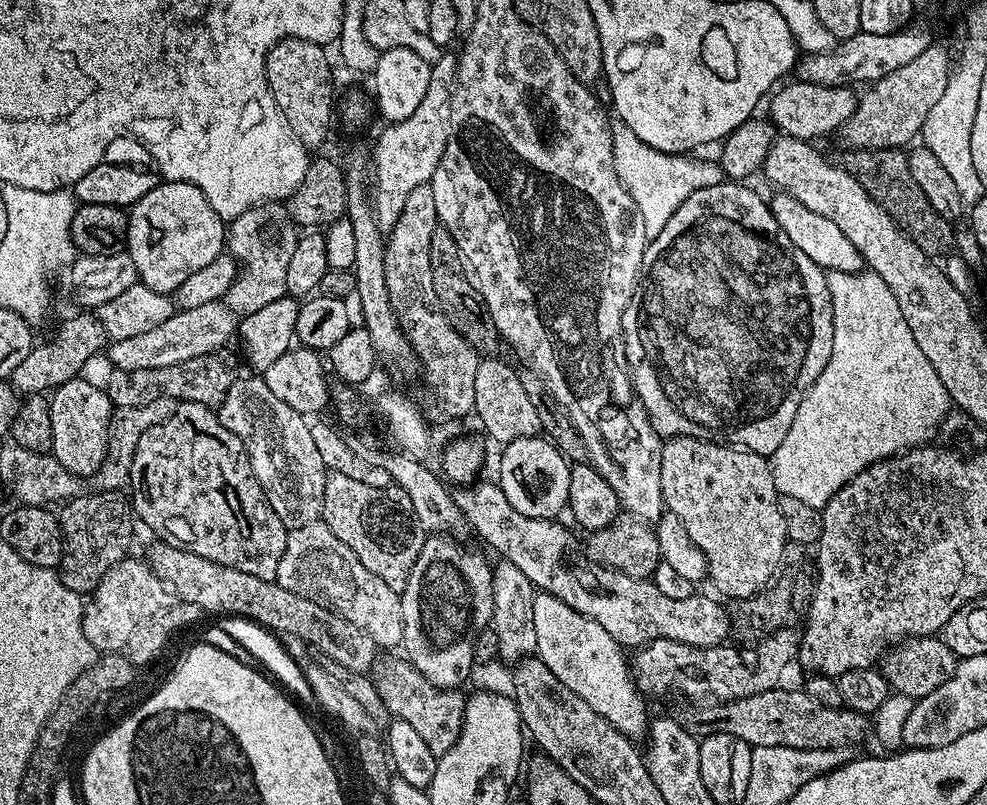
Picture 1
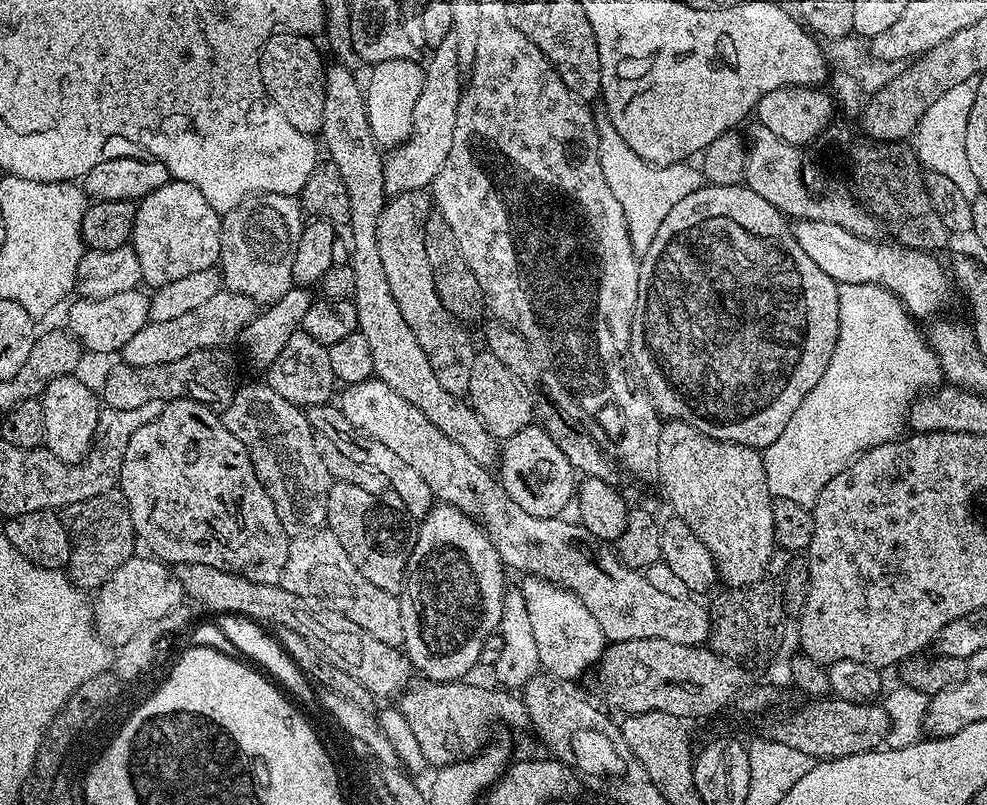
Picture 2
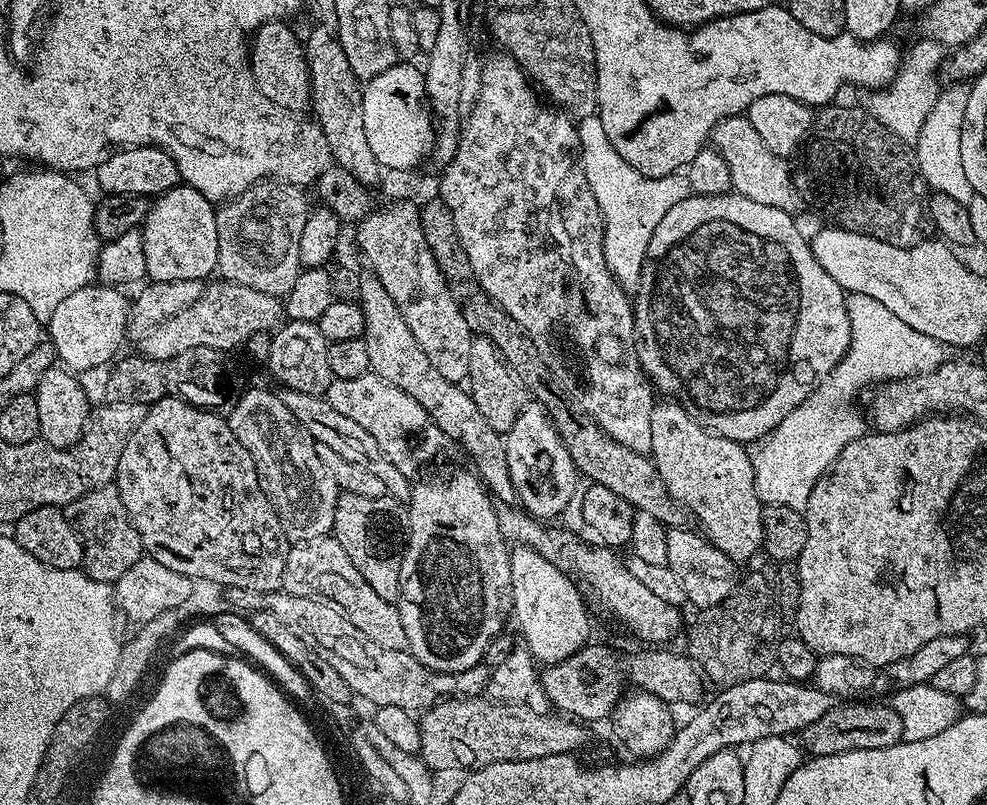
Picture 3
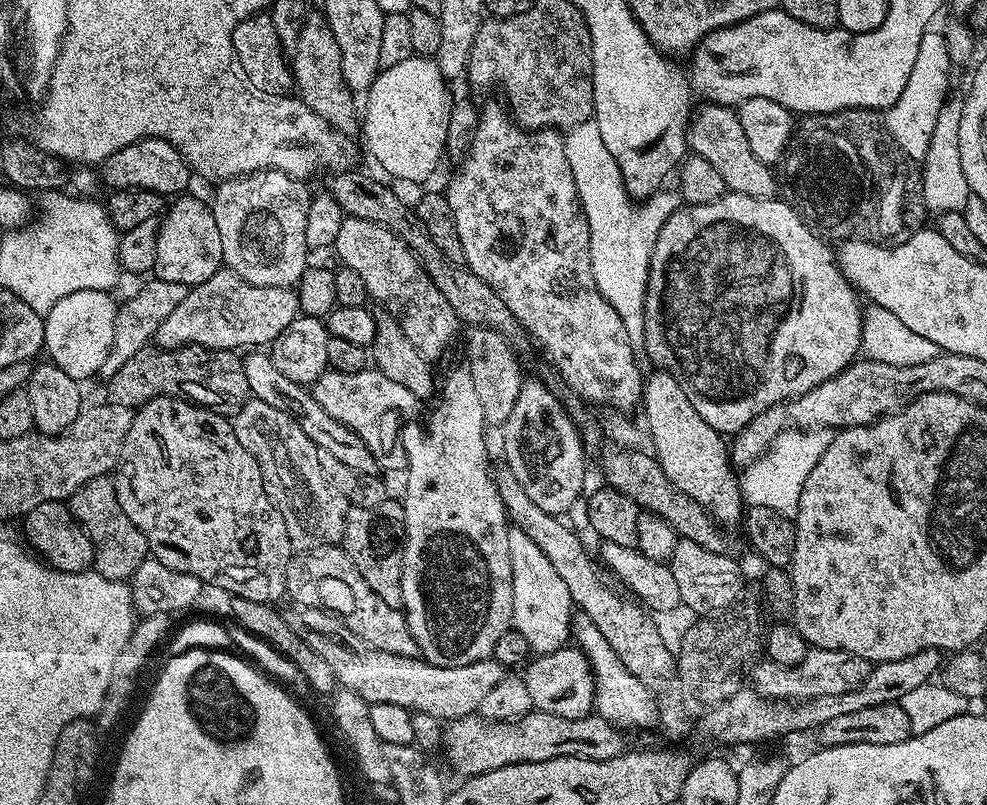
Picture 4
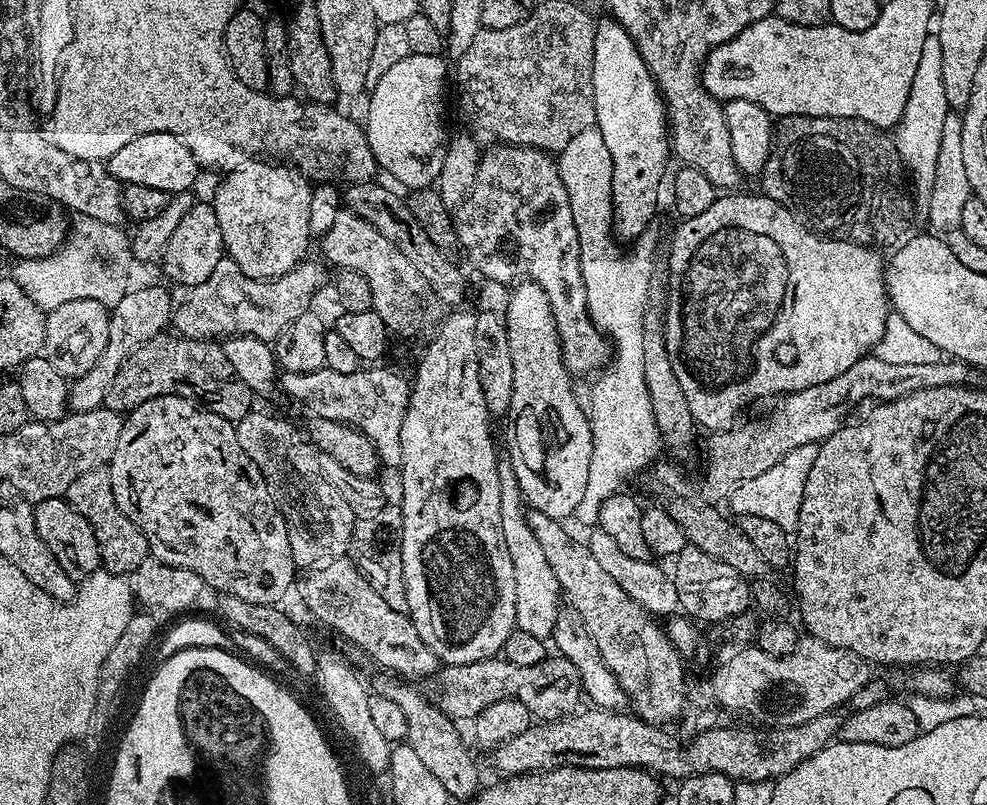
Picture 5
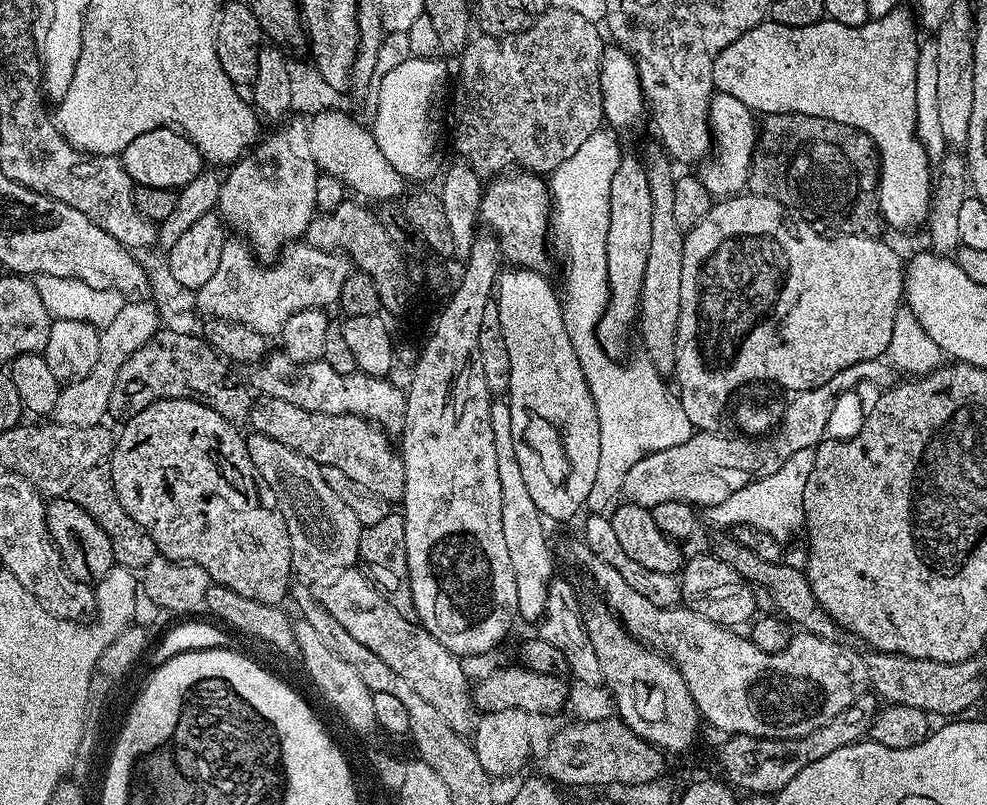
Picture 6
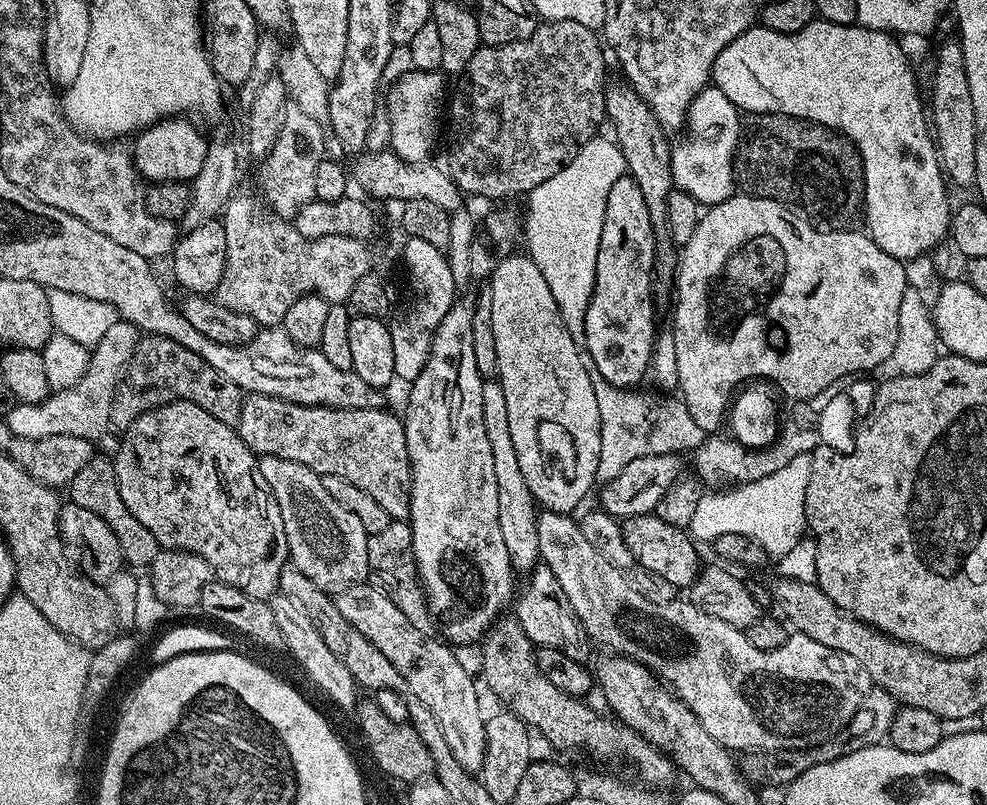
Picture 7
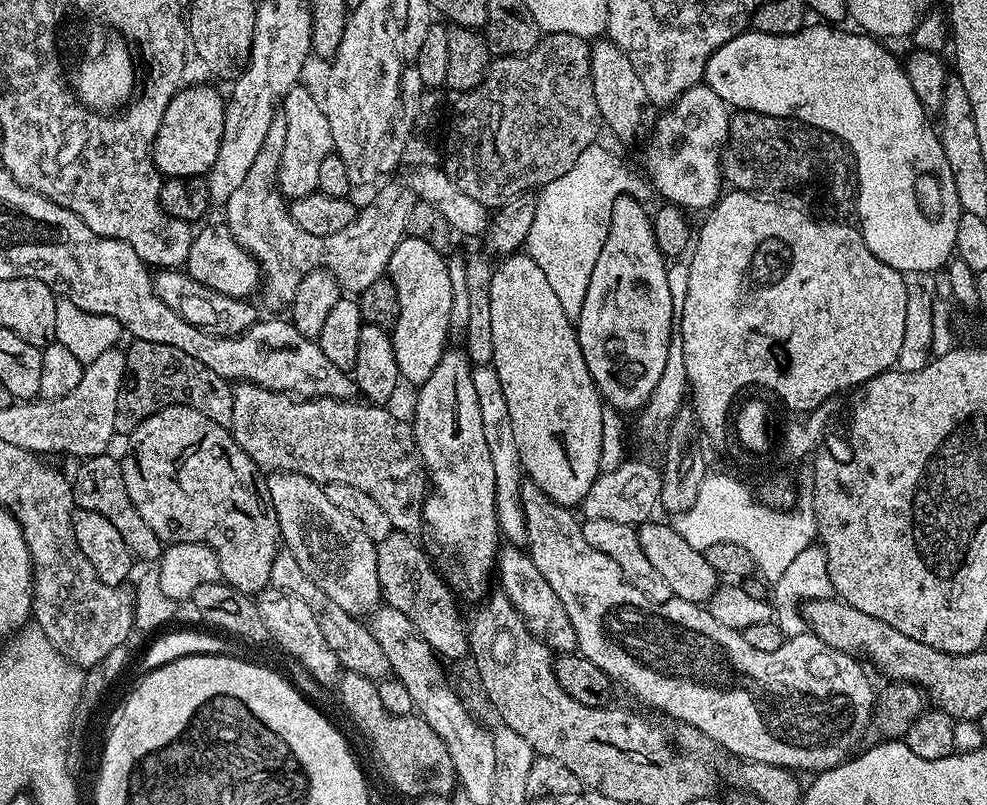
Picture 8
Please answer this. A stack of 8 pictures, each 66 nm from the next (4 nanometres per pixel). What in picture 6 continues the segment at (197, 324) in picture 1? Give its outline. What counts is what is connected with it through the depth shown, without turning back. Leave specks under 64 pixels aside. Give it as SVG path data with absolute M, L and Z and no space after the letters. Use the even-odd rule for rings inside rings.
M228 238L222 246L222 258L218 261L218 270L214 270L214 275L210 277L210 282L206 282L206 286L195 289L196 306L205 317L238 322L242 326L250 326L250 330L258 330L258 334L262 334L265 338L276 338L279 337L282 326L286 326L287 320L293 314L298 314L298 310L327 309L328 304L335 305L342 294L346 278L353 270L353 265L347 256L337 251L327 252L315 248L307 242L289 244L275 262L265 266L243 239Z

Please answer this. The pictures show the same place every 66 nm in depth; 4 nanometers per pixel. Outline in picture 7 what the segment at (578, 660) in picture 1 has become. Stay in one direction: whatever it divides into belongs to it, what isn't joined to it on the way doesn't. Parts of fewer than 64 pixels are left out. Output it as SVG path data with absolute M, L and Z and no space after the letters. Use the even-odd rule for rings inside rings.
M485 379L482 386L482 422L486 422L486 438L490 438L490 455L494 457L494 478L498 482L498 526L502 530L502 538L506 542L506 550L510 554L510 562L517 573L531 573L541 563L538 546L538 505L530 494L530 486L526 486L526 478L518 466L518 454L514 451L514 441L510 435L510 417L506 410L506 394L502 394L499 379Z

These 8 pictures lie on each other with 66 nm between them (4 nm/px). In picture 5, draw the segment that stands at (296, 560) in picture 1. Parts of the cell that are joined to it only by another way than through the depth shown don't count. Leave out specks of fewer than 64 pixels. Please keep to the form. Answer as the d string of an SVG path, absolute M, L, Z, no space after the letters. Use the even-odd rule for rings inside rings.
M351 559L329 560L309 568L295 581L295 591L300 591L304 604L325 624L340 636L345 636L356 648L372 656L380 668L404 678L432 676L438 672L436 655L418 638L418 630L412 625L412 617L386 606L382 598L370 586L370 582L357 570Z

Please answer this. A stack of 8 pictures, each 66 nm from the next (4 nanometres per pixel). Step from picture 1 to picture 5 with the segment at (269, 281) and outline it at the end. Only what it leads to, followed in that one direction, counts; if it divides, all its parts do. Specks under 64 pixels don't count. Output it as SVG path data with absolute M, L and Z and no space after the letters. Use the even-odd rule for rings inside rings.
M257 158L227 173L221 180L224 181L217 186L210 203L214 214L218 214L227 259L232 260L242 274L255 280L273 280L294 270L294 266L309 255L308 240L313 239L310 230L313 185L308 177L287 163Z

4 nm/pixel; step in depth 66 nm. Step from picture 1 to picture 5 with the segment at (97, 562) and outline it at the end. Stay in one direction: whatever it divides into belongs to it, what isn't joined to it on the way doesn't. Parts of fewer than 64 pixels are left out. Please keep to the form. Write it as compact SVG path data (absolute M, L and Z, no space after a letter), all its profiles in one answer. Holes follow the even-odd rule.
M107 467L89 470L86 474L79 475L71 483L66 499L70 502L70 506L74 506L74 510L78 510L78 514L82 514L82 518L90 522L94 538L98 538L103 571L128 576L136 572L144 560L149 559L148 543L142 530L138 530L138 526L134 526L134 522L130 522L126 514L122 514L118 502L114 502L114 486L110 486Z

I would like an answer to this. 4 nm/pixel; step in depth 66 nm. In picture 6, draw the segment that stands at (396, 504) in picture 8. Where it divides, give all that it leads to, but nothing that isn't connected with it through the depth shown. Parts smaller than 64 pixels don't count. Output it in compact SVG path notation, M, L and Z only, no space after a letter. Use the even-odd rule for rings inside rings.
M264 396L260 401L253 403L250 426L252 432L261 432L263 436L274 438L286 446L290 446L295 452L301 452L306 458L310 458L315 464L321 466L334 466L346 474L346 478L354 478L358 486L362 486L368 492L374 493L385 502L403 501L404 487L406 486L406 474L404 473L404 457L394 445L388 441L388 436L379 428L380 424L372 420L363 420L361 416L346 414L318 414L310 410L302 410L290 402L282 402L282 398Z

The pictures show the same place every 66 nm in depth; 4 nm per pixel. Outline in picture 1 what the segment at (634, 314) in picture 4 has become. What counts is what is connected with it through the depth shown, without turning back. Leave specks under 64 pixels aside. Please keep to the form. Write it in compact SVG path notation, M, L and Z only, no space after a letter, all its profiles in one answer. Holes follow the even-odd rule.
M617 123L612 129L612 157L614 171L622 182L622 186L634 198L638 214L642 218L642 226L649 238L657 236L670 222L674 210L690 198L698 190L706 190L706 186L725 183L726 177L719 163L712 160L695 160L692 154L672 156L669 152L659 152L646 142L642 142L624 124Z

